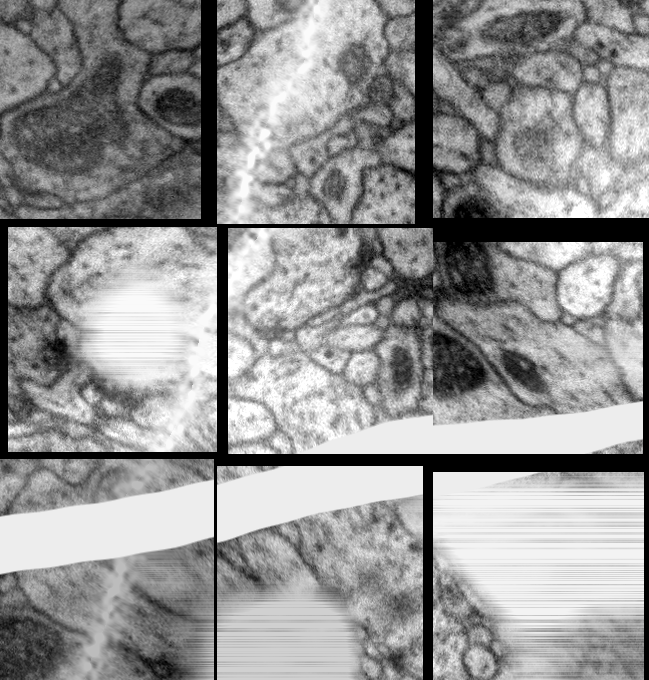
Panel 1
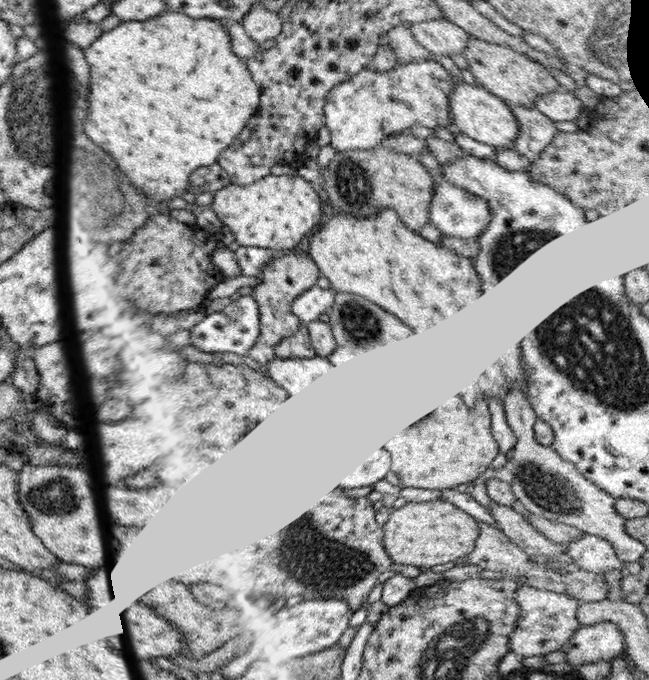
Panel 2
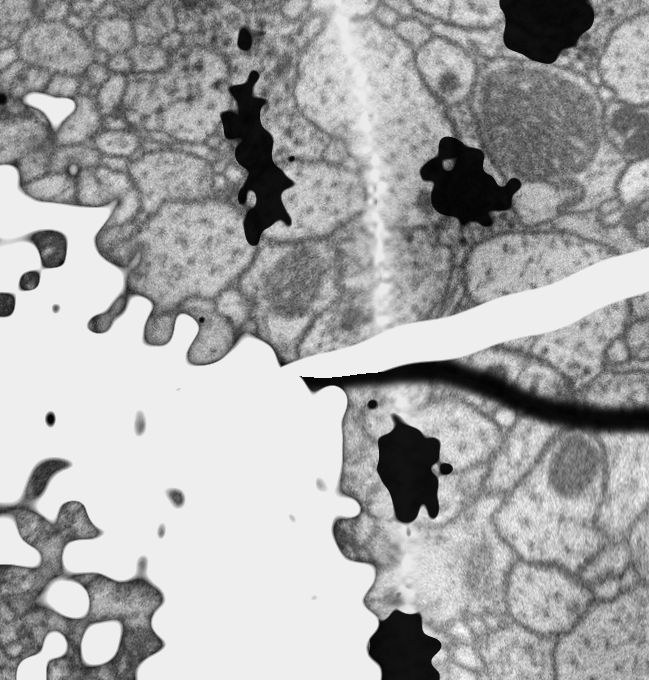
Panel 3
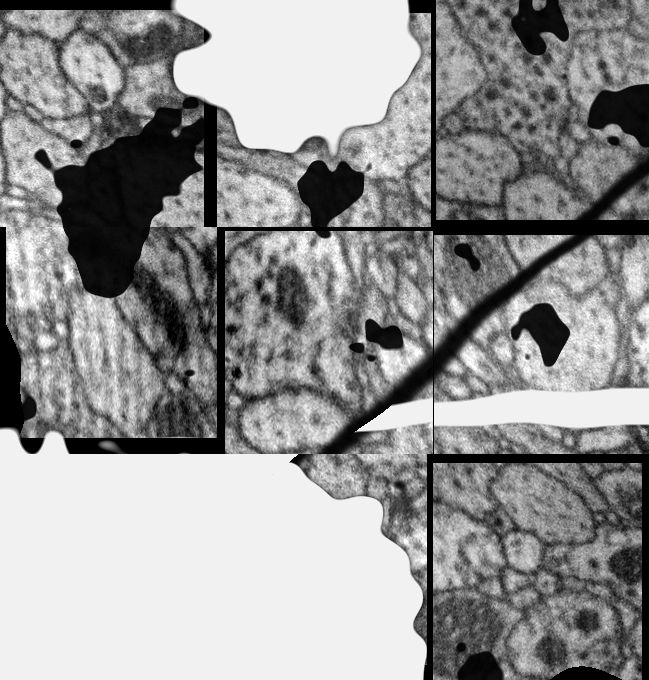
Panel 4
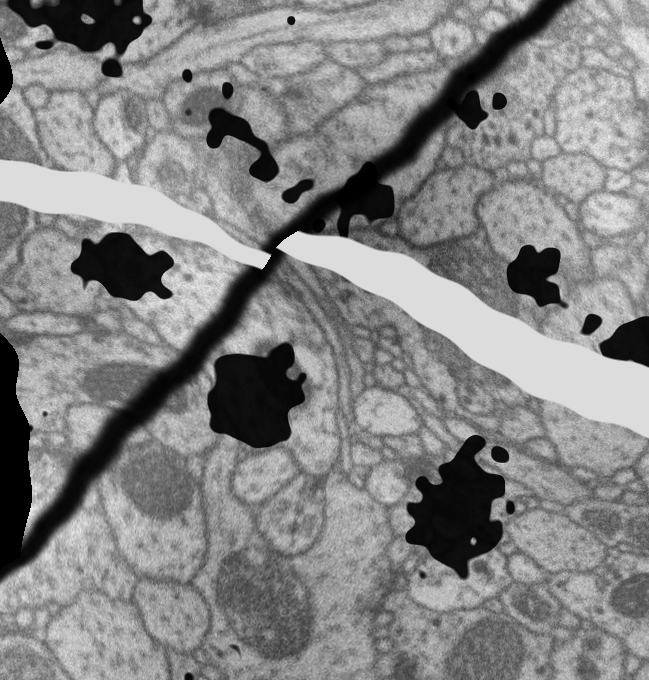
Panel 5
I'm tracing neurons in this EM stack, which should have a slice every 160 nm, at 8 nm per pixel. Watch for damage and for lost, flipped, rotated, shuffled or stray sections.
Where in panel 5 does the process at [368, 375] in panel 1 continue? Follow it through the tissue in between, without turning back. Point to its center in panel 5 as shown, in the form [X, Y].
[522, 423]

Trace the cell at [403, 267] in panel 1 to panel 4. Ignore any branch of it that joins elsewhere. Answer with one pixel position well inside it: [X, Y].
[472, 167]

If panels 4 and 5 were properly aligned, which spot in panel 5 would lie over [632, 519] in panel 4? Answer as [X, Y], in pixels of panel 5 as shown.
[647, 549]

